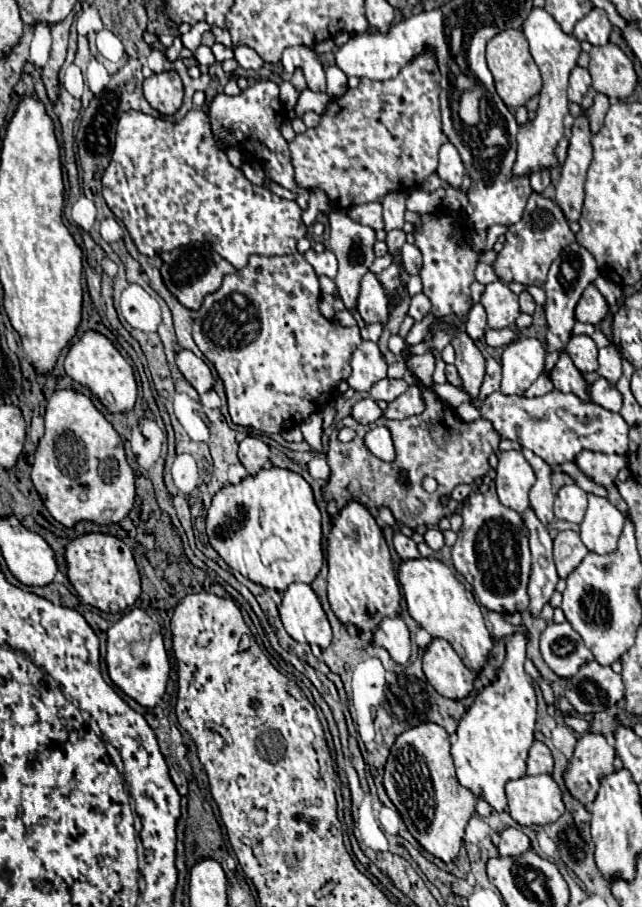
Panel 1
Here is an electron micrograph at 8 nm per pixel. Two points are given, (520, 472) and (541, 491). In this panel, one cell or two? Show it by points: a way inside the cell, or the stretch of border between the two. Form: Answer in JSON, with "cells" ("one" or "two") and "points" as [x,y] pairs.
{"cells":"two","points":[[521,453],[527,459],[527,463],[531,465],[532,472],[535,472],[536,477],[535,484],[531,487],[528,494],[530,507]]}

